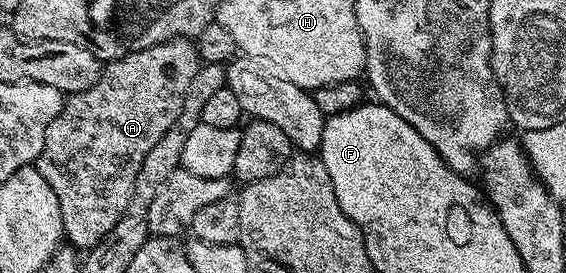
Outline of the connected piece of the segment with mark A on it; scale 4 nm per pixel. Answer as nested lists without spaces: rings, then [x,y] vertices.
[[[175,40],[173,42],[161,42],[147,50],[136,50],[132,54],[125,54],[123,58],[113,59],[113,61],[103,69],[102,77],[98,79],[98,83],[96,83],[91,90],[79,90],[77,94],[69,95],[69,97],[65,99],[62,109],[58,111],[56,120],[52,120],[52,124],[48,124],[42,151],[40,152],[36,165],[40,176],[44,176],[44,180],[48,180],[48,185],[52,187],[52,192],[56,192],[56,200],[60,200],[60,213],[63,217],[63,232],[65,234],[64,238],[71,247],[77,248],[82,252],[88,252],[97,242],[104,240],[104,236],[108,236],[108,232],[112,232],[112,228],[116,228],[120,216],[124,216],[124,212],[128,208],[128,204],[134,195],[134,177],[140,172],[140,168],[144,164],[144,158],[148,156],[148,152],[152,152],[152,148],[156,148],[158,141],[160,141],[169,130],[178,125],[178,117],[180,116],[182,105],[186,99],[186,93],[199,69],[200,59],[193,41]]]

